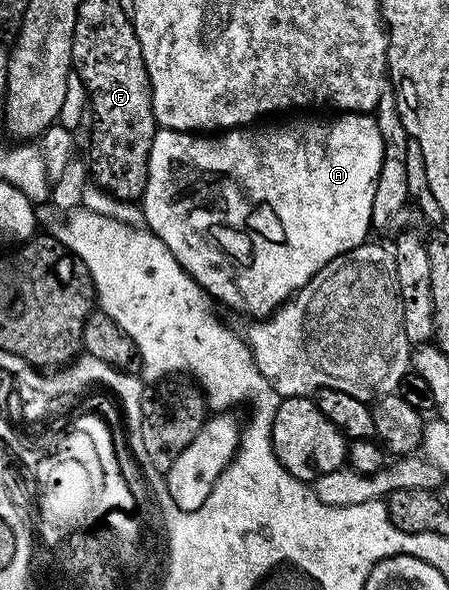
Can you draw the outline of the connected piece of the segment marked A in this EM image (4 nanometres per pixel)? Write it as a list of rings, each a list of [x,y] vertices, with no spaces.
[[[342,113],[331,117],[334,117],[331,121],[286,121],[283,125],[258,123],[253,127],[227,129],[217,135],[199,135],[194,131],[163,128],[154,134],[148,159],[148,183],[140,198],[142,213],[146,216],[145,228],[165,243],[168,251],[172,251],[172,255],[184,266],[186,274],[202,290],[208,291],[211,298],[219,297],[228,308],[251,313],[249,316],[254,319],[261,318],[267,312],[266,304],[270,304],[270,307],[281,305],[306,286],[316,271],[320,271],[320,267],[369,238],[366,236],[372,233],[372,195],[376,195],[376,179],[380,175],[382,162],[380,127],[368,113]]]

